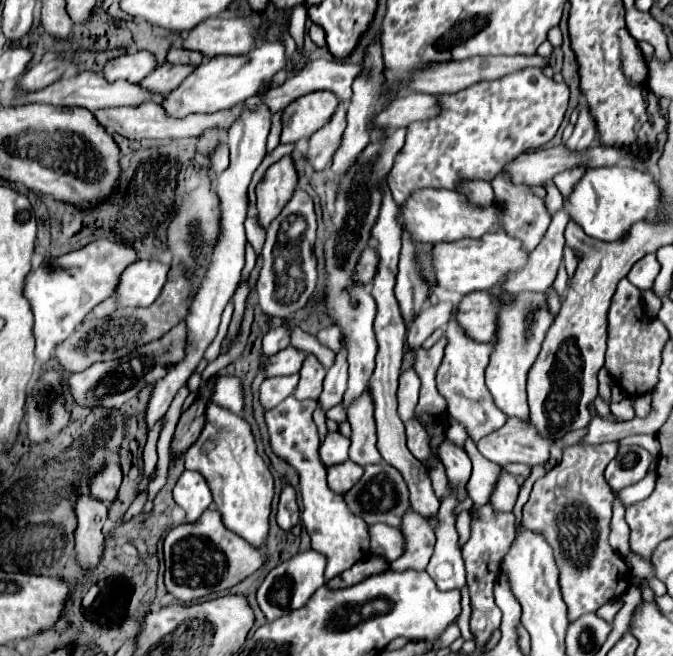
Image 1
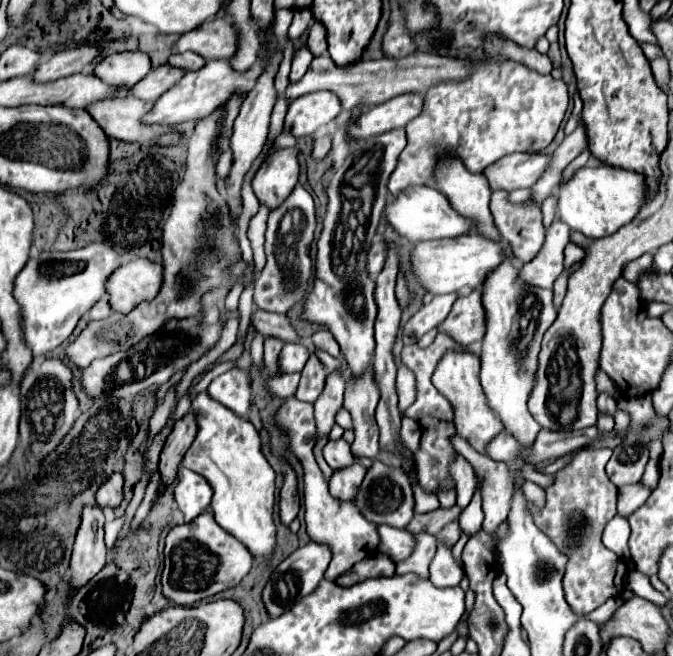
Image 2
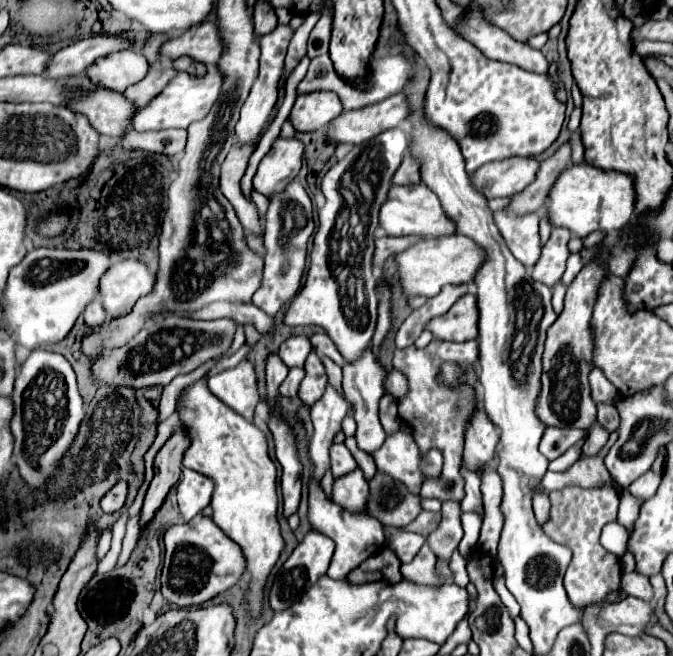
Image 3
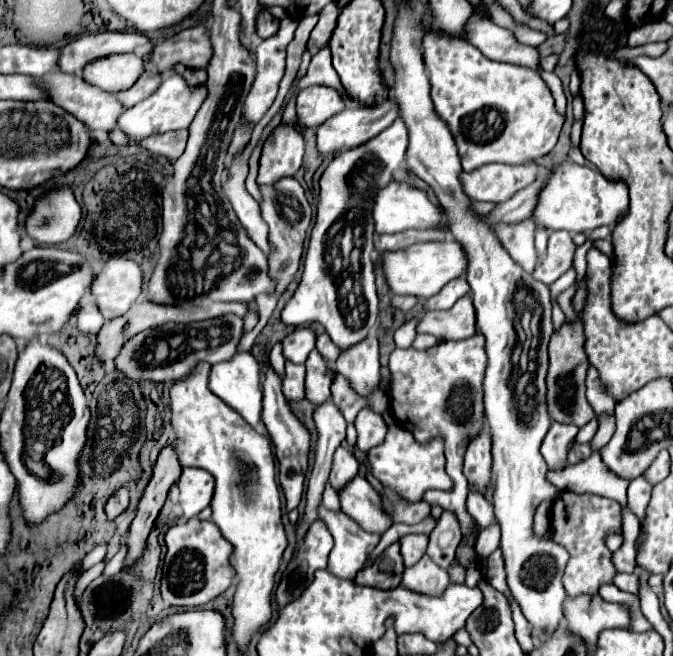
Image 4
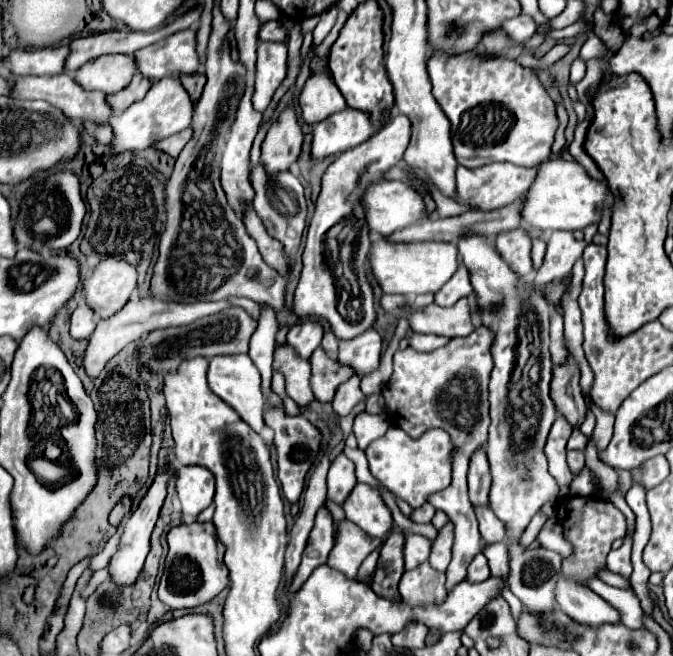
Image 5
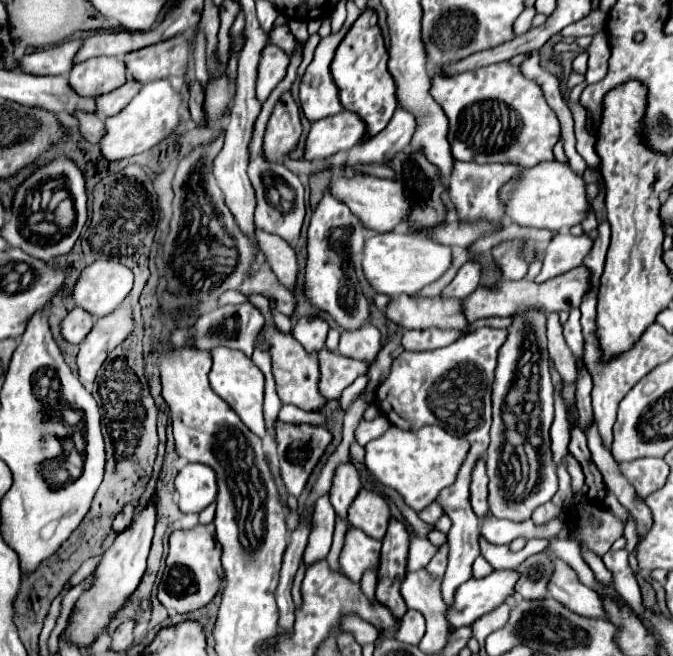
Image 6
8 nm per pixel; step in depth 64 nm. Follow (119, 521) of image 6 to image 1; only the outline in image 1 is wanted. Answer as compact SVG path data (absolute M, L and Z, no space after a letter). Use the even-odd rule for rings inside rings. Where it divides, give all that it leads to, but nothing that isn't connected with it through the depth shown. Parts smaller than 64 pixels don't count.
M116 462L106 464L104 472L100 476L94 476L90 482L90 492L96 500L102 502L114 502L118 498L118 488L122 484L122 470Z

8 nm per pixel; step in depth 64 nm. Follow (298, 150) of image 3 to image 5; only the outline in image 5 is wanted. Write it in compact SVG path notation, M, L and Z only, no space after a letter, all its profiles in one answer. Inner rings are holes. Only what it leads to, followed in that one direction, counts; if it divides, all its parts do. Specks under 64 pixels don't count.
M292 104L280 112L280 116L270 124L266 138L262 142L262 164L268 172L288 170L296 162L302 146L302 128Z

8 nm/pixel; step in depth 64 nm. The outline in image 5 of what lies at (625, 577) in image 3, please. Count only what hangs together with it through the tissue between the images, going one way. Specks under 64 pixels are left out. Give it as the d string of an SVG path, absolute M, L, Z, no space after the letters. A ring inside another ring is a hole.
M600 568L598 578L600 578L602 582L610 584L610 586L616 586L616 588L626 588L626 586L628 586L628 580L624 580L622 576L618 576L618 574L610 572L610 570L604 570L604 568Z

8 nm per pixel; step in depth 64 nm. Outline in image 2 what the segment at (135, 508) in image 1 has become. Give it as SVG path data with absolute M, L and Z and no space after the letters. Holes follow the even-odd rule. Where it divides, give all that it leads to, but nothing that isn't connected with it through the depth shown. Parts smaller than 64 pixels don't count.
M122 518L104 524L104 544L106 544L108 550L114 546L114 540L116 540L116 534L118 534L120 526L122 526Z

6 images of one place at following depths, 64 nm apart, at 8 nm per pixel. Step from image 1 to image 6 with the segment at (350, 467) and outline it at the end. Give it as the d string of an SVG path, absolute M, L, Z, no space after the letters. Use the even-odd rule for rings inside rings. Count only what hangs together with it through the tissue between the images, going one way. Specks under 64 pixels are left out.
M360 490L360 496L356 496L352 508L348 510L348 520L354 528L364 530L370 538L382 540L386 534L386 524L390 520L390 510L380 494Z

